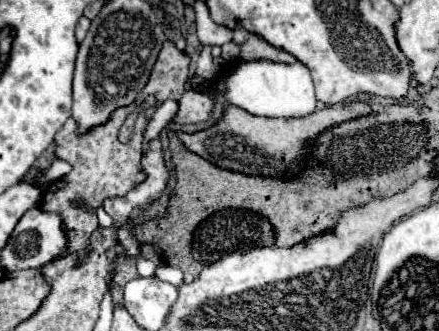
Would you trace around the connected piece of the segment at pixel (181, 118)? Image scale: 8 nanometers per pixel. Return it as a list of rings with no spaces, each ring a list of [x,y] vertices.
[[[214,86],[208,88],[190,88],[184,92],[184,96],[178,102],[178,112],[172,118],[174,124],[200,124],[206,122],[214,112],[214,98],[210,92],[198,92],[198,90],[216,90]]]

